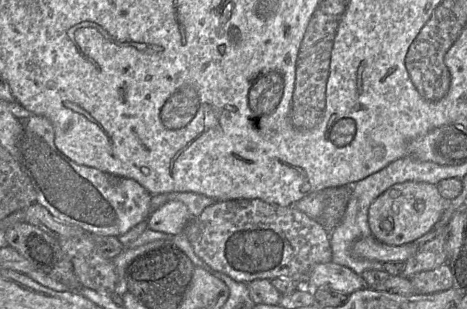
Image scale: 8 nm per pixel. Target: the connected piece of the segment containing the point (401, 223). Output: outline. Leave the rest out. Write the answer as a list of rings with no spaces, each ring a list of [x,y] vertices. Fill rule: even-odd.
[[[408,181],[398,183],[384,191],[370,205],[368,225],[372,236],[386,245],[401,246],[413,242],[433,229],[447,208],[448,200],[444,199],[435,184]]]

